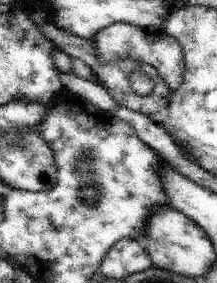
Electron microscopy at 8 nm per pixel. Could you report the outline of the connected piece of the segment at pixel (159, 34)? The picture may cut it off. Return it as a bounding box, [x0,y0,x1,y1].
[92,22,186,92]

